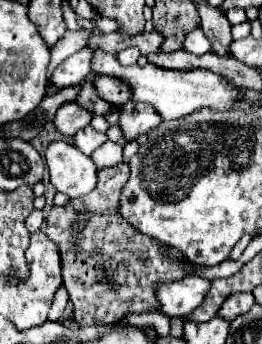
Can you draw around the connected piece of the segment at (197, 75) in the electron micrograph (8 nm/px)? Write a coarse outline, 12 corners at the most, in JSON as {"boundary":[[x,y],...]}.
{"boundary":[[93,51],[91,69],[125,79],[163,119],[225,111],[237,87],[207,69],[123,67]]}

